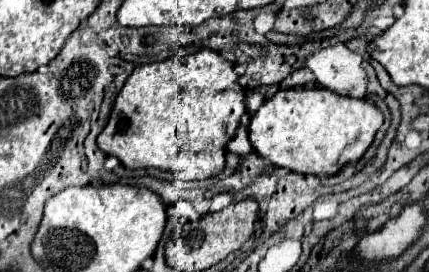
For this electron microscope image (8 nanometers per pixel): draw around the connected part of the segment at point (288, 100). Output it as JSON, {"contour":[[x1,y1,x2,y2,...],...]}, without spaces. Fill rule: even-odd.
{"contour":[[326,88,280,90,252,116,248,136,258,154,274,166,298,174,336,174,346,164,358,164,372,146,384,116,370,100,338,96]]}

